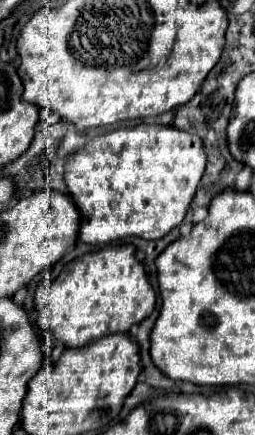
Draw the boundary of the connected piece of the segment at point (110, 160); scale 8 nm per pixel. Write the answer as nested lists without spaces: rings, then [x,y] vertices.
[[[138,124],[130,128],[118,128],[104,136],[86,142],[84,148],[74,152],[66,162],[64,182],[72,200],[76,202],[82,222],[80,222],[80,242],[98,244],[110,242],[126,236],[140,236],[146,240],[158,240],[176,228],[196,194],[206,168],[206,150],[196,134],[178,130],[174,126],[158,124]]]

